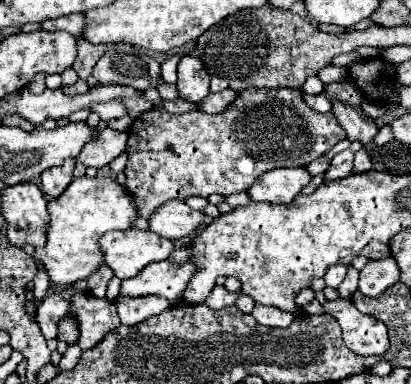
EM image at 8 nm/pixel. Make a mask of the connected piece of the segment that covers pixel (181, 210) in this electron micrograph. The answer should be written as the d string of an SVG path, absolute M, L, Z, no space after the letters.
M169 202L163 208L157 208L155 216L149 220L149 228L171 240L181 240L191 236L195 230L207 224L207 216L199 210L191 210L185 202Z

